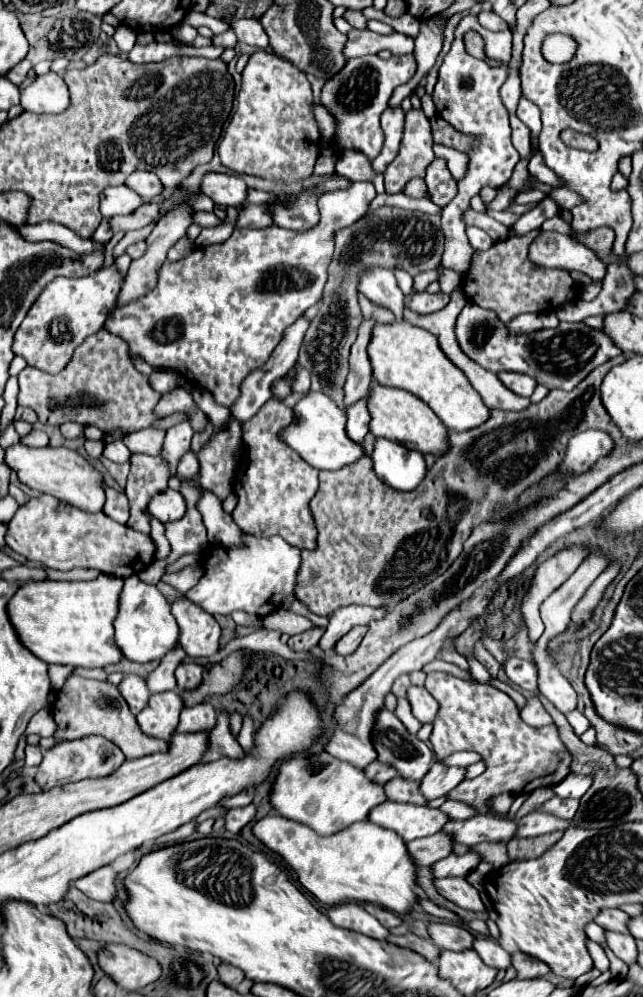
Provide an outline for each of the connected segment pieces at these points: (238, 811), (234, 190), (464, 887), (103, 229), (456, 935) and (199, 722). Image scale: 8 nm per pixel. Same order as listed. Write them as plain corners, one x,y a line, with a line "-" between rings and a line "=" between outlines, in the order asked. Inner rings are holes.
245,806
245,808
231,808
225,816
225,828
233,834
239,834
245,824
249,824
255,818
255,806
=
207,172
201,180
201,192
207,194
217,206
237,206
245,204
247,184
241,176
235,174
221,174
221,172
=
441,878
435,880
435,886
441,896
445,896
447,900
451,900
453,904
465,910
473,910
473,912
485,910
477,888
473,888
465,878
=
103,220
103,222
97,226
97,230
95,230
95,234
91,236
91,240
93,240
93,242
109,242
111,236
113,236
113,232
111,232
111,228
109,228
109,222
=
431,922
429,924
429,936
433,938
433,942
439,948
445,950
469,950
473,946
473,936
469,930
465,930
459,924
451,924
451,922
=
201,702
195,706
189,706
181,714
181,722
177,726
177,732
207,732
215,726
215,708
209,702

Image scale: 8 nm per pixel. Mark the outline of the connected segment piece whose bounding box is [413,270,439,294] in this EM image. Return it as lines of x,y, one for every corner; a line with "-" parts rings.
429,270
429,272
417,274
417,276
413,278
413,294
415,294
415,292
425,290
425,288
427,288
427,284
429,284
429,282
433,282
433,280
437,280
437,278
439,278
439,272
437,272
437,270

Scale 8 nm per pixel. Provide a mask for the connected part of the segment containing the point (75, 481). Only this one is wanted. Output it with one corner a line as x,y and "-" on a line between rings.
15,444
5,454
5,464
17,472
19,480
33,490
43,494
51,494
61,502
67,502
85,512
103,512
105,506
105,478
103,474
91,466
79,452
71,448
29,448
23,444

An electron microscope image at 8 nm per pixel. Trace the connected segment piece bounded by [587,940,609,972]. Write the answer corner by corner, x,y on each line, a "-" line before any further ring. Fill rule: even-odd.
589,940
589,952
591,952
591,958
593,958
593,962
595,962
595,968
597,970
601,970
601,972
607,972
609,970
609,958
607,958
607,954
605,954
605,950
599,946
599,944
595,944
595,942
591,942

